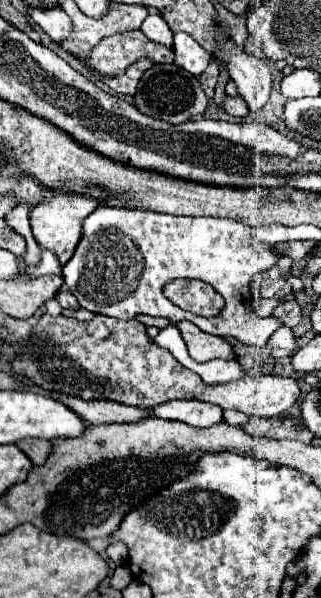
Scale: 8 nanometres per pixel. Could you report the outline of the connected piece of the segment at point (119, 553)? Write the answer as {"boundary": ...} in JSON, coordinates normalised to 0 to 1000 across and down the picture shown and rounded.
{"boundary":[[[349,908],[330,918],[330,928],[361,941],[361,945],[393,945],[399,941],[399,921],[386,908]]]}

